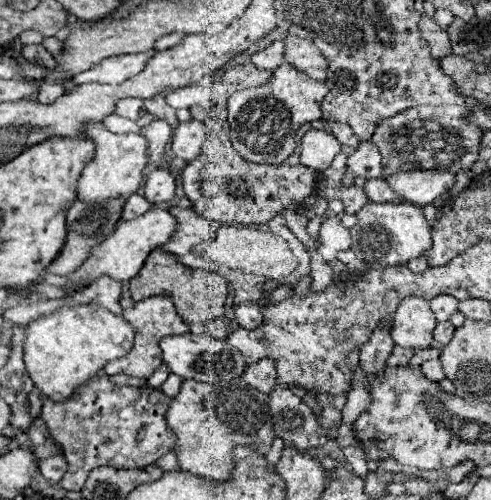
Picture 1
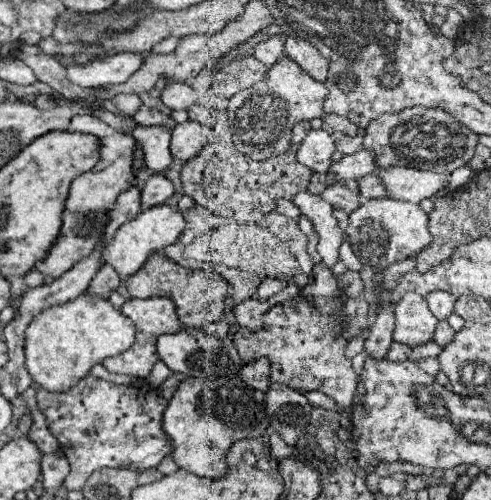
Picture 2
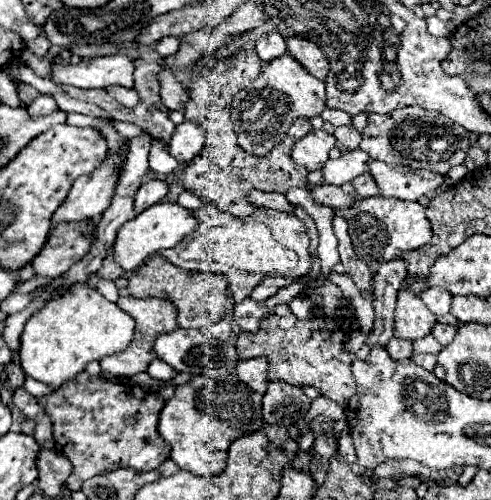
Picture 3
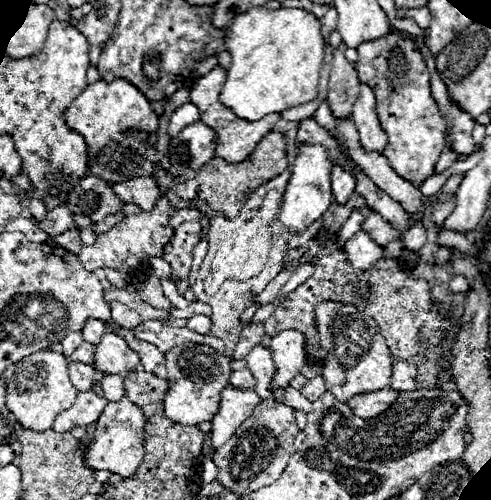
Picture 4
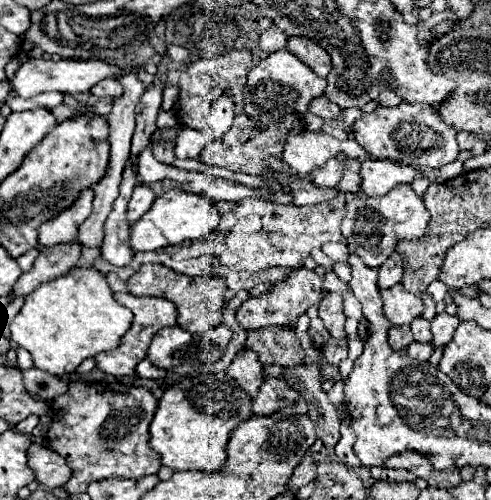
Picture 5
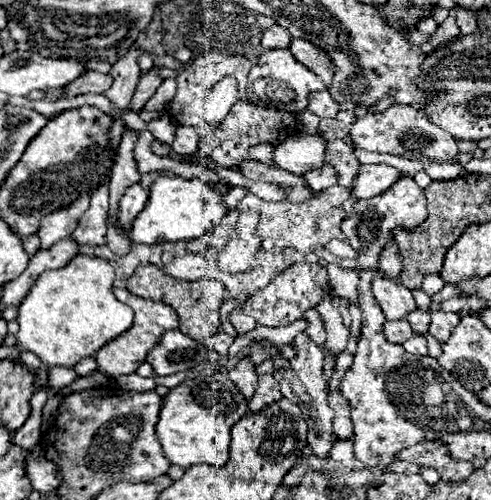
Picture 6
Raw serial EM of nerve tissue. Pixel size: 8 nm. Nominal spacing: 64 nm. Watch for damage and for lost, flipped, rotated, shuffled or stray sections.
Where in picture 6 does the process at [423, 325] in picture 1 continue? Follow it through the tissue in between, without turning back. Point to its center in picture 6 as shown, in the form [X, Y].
[397, 302]

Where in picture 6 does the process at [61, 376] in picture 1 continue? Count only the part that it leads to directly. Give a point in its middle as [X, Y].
[69, 312]

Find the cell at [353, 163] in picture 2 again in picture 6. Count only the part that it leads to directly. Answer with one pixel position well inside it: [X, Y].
[319, 180]

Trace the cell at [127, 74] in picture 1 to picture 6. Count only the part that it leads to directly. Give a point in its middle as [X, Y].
[18, 74]

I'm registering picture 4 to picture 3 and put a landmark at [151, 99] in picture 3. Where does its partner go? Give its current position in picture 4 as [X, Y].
[420, 238]

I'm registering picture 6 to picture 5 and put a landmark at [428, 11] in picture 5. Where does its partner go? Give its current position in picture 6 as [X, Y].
[432, 20]

